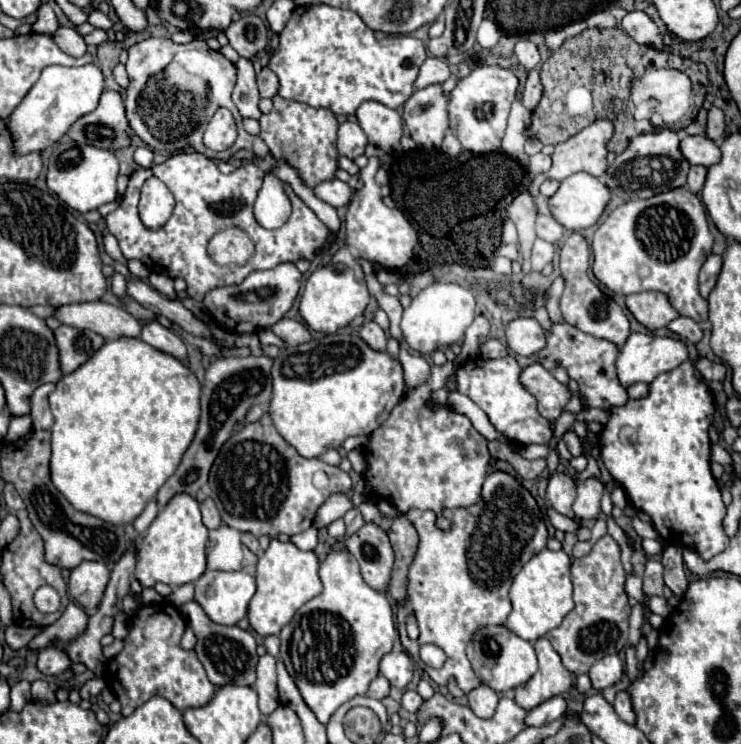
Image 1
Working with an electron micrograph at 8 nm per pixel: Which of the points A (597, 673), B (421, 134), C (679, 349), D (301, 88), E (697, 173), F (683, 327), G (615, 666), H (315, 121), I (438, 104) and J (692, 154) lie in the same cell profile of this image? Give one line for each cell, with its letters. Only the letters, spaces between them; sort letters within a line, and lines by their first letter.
A G
B I
C
D
E
F
H
J

